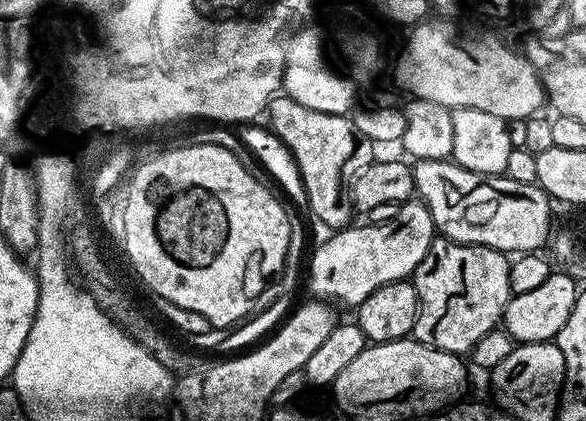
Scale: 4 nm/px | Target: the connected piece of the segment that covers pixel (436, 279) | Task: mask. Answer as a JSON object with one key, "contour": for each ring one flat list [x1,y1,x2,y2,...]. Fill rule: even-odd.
{"contour":[[437,236,414,272,420,314,411,336,421,345,447,353,471,354,475,344,501,324,504,308,513,296,509,266,509,258,498,249,462,245]]}

